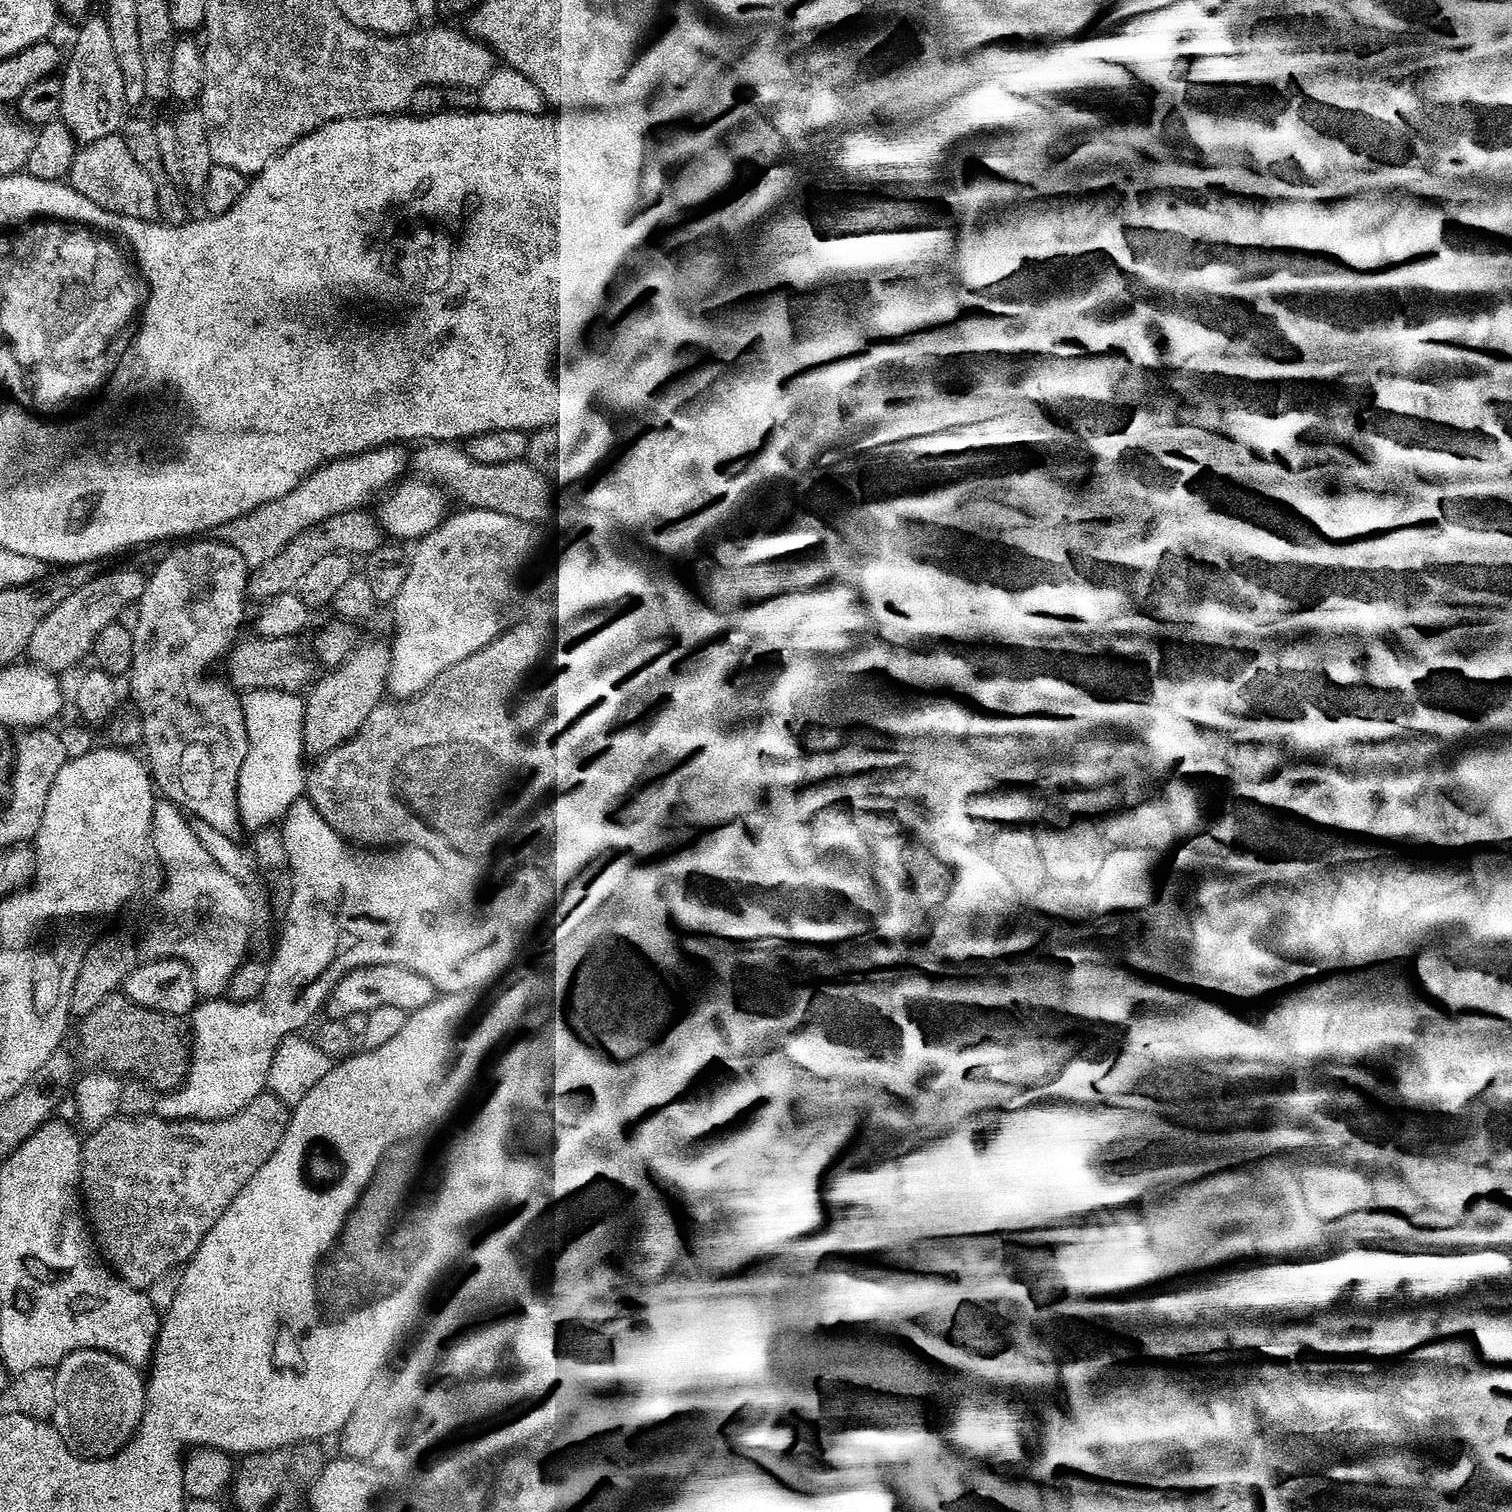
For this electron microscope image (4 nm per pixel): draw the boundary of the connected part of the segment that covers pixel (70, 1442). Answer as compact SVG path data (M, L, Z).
M80 1344L62 1354L60 1361L52 1365L54 1410L50 1423L66 1446L82 1456L103 1456L128 1433L136 1417L142 1375L141 1369L132 1363L119 1352Z

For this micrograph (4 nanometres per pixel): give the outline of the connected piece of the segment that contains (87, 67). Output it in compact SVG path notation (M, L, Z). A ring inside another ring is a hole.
M92 14L81 24L84 25L76 36L76 45L73 46L69 56L67 53L66 63L62 68L64 82L62 120L72 128L77 139L85 145L90 145L113 135L121 127L125 115L122 110L120 87L126 81L122 79L118 57L114 55L108 21L103 15Z

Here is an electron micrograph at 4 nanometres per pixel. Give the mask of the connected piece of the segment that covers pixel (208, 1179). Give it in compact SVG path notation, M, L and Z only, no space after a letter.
M256 1095L253 1100L250 1102L246 1102L242 1105L238 1110L231 1112L229 1116L193 1116L191 1114L161 1114L155 1110L149 1110L146 1112L121 1112L119 1110L115 1112L111 1112L106 1118L102 1120L100 1125L96 1128L89 1128L87 1131L83 1133L84 1137L79 1137L77 1146L76 1146L76 1183L74 1185L75 1191L78 1193L78 1200L79 1203L82 1205L82 1212L83 1215L86 1217L86 1224L89 1229L92 1228L96 1231L96 1244L94 1240L94 1248L95 1251L98 1253L100 1251L99 1259L103 1261L106 1265L108 1263L107 1271L111 1273L115 1279L119 1280L120 1283L124 1284L127 1288L131 1288L133 1290L143 1290L148 1287L149 1284L153 1284L156 1280L163 1280L169 1274L168 1271L171 1270L178 1270L181 1266L186 1262L186 1258L192 1251L194 1250L194 1246L198 1246L198 1242L202 1238L202 1234L206 1234L206 1230L210 1230L210 1226L213 1224L214 1221L218 1218L218 1214L222 1214L222 1210L226 1210L226 1202L230 1202L230 1198L234 1198L234 1194L238 1190L240 1186L244 1182L246 1182L248 1176L251 1174L251 1171L254 1170L256 1166L260 1162L262 1162L262 1158L266 1158L266 1154L270 1150L272 1146L279 1140L279 1134L283 1130L283 1126L285 1123L285 1113L281 1111L280 1108L276 1106L271 1100L265 1098L263 1095Z

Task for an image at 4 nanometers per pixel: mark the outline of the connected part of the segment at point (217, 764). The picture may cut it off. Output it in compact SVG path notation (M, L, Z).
M192 538L187 542L177 543L171 550L167 559L154 563L143 574L144 582L140 582L134 601L138 614L138 626L132 631L132 645L134 646L134 662L129 670L126 683L131 697L131 706L136 712L138 740L143 744L144 751L152 758L152 769L156 772L156 782L159 791L164 796L174 798L184 808L187 808L193 817L201 816L204 820L216 820L228 808L232 783L238 774L238 766L242 766L242 758L246 754L246 738L244 737L244 723L242 722L242 706L240 705L241 685L237 679L228 674L230 663L235 657L241 644L245 643L248 632L248 599L252 596L252 580L254 574L246 566L246 558L230 546L222 538Z

